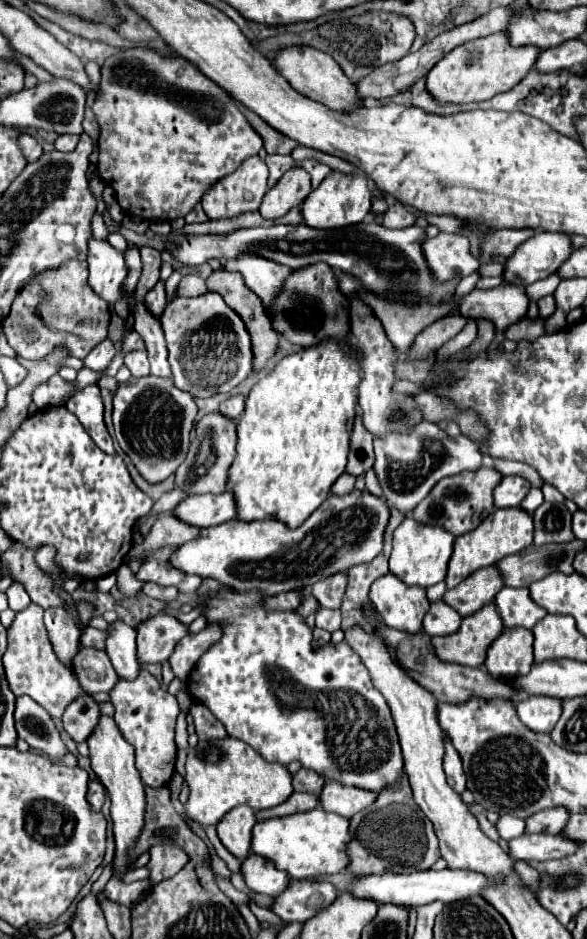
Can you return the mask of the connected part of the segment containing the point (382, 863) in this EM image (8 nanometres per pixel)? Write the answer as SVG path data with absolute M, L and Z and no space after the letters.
M407 775L395 783L381 789L377 801L365 811L351 817L349 825L351 843L349 843L349 871L355 877L375 875L375 873L405 873L405 871L423 871L431 869L433 863L441 857L439 843L433 833L433 825L413 801Z

